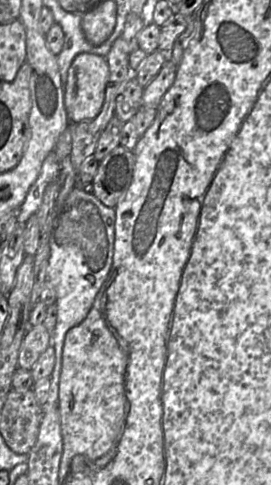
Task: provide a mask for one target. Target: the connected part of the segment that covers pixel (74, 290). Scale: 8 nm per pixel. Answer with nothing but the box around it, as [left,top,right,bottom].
[42,185,115,414]

